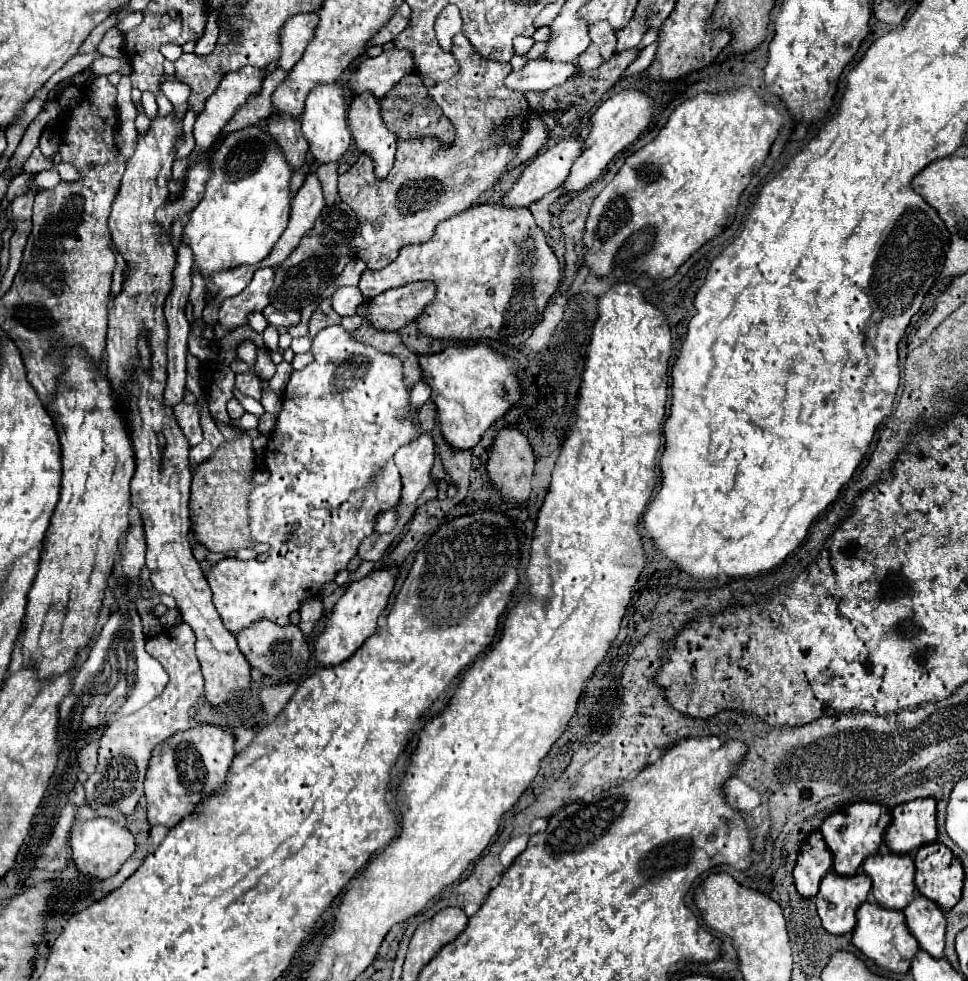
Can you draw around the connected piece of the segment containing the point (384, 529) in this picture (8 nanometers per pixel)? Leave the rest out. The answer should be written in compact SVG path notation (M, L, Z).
M386 510L386 512L378 514L378 518L376 518L376 532L380 532L380 534L392 532L396 528L396 524L398 524L398 518L400 518L398 510Z

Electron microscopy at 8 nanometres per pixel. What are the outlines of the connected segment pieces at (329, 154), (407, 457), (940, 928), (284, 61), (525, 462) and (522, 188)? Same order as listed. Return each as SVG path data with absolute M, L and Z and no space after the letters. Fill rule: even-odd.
M336 80L332 84L318 84L306 98L306 106L302 112L302 132L310 142L310 154L316 162L326 164L338 160L350 146L352 134L348 128L348 104L344 96L344 86Z
M424 434L414 444L404 446L404 450L398 450L394 460L398 462L398 470L402 476L402 498L400 498L402 506L416 508L418 496L428 486L434 486L438 492L448 490L448 484L444 480L432 476L434 466L432 434Z
M916 896L914 902L906 906L904 916L906 916L906 926L918 940L920 948L934 958L942 958L944 932L946 932L944 912L932 900L924 896Z
M316 12L310 14L298 14L290 18L290 24L282 30L282 54L278 60L278 66L282 70L292 70L294 64L302 58L308 42L314 38L316 26L320 22L320 16Z
M512 428L500 430L494 442L494 450L490 454L490 462L488 462L488 474L492 484L502 488L502 494L506 500L520 504L520 502L526 502L530 496L532 472L534 472L534 456L532 456L532 448L528 440L518 430L512 430Z
M574 136L574 138L564 138L564 140L556 142L554 146L546 148L546 152L540 152L540 154L530 162L530 166L524 168L522 176L520 176L518 182L512 186L512 190L502 198L502 204L506 204L506 206L530 206L532 202L542 200L548 192L552 192L552 190L556 190L558 186L564 184L564 180L566 180L568 174L570 174L572 164L574 164L576 158L582 154L582 150L584 150L584 138Z

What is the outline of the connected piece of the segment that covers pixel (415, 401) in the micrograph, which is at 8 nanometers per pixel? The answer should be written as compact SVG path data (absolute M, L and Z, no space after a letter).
M420 380L420 382L416 382L412 388L410 388L410 402L412 402L412 406L414 406L414 410L418 410L428 398L430 398L430 386L424 382L424 380Z

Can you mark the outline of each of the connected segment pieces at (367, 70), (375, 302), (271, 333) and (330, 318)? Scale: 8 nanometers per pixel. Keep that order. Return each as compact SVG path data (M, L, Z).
M384 50L376 58L366 58L350 76L348 84L354 94L372 92L376 98L382 98L400 78L414 74L416 64L410 50Z
M414 282L386 290L370 300L370 322L380 330L400 330L414 322L434 298L434 282Z
M268 326L264 332L262 332L262 338L264 338L264 344L268 350L278 350L278 330Z
M328 298L328 300L324 300L320 306L318 306L318 310L312 314L312 318L310 318L310 330L308 330L308 336L310 338L314 338L322 328L326 328L326 326L330 326L330 324L338 324L340 322L340 316L334 312L334 308L332 308L332 298Z

